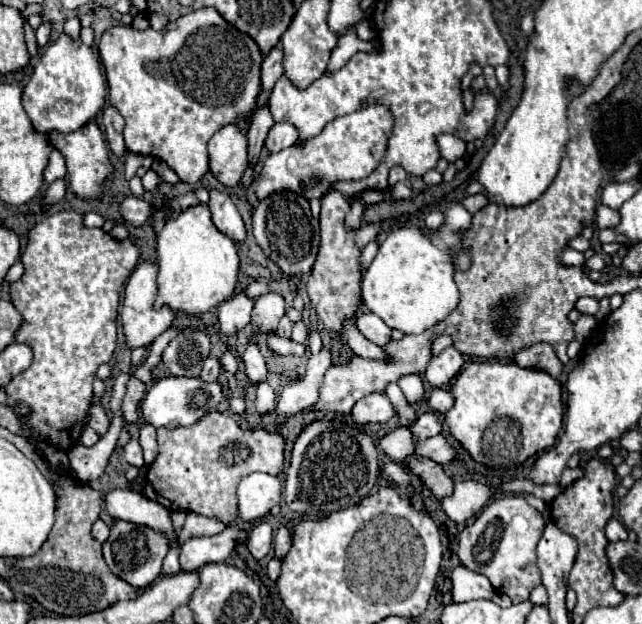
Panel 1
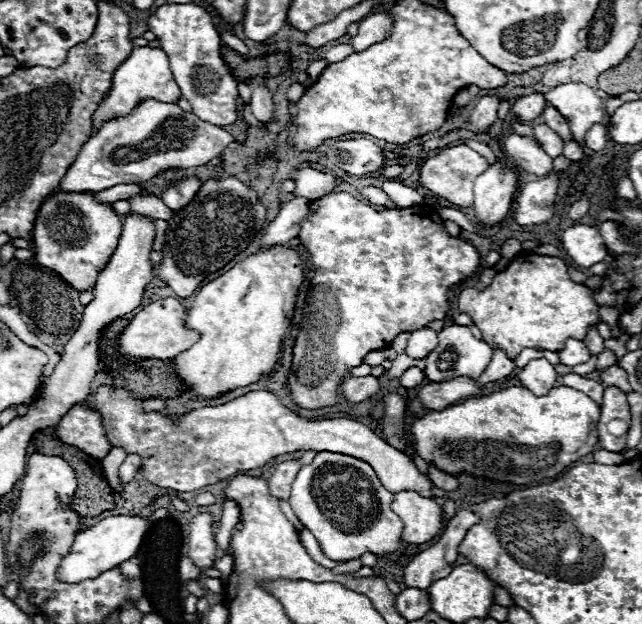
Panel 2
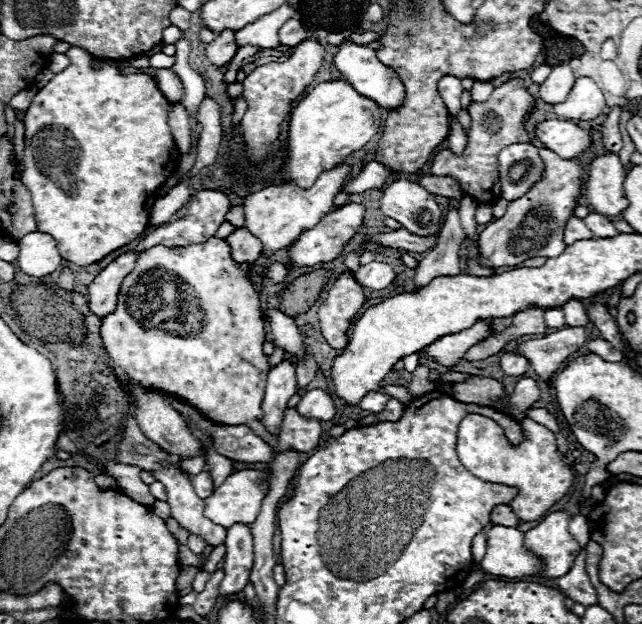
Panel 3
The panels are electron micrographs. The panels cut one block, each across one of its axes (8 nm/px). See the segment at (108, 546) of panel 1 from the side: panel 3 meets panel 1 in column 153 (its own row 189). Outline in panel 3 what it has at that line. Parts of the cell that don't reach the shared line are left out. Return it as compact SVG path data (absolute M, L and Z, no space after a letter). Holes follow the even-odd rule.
M548 148L538 150L544 162L542 178L518 200L510 202L506 214L494 222L488 222L478 234L478 256L484 268L502 268L502 266L518 266L520 262L544 256L554 258L564 252L566 244L562 240L568 218L572 216L578 198L582 196L584 184L584 168L580 158L560 158L556 152Z

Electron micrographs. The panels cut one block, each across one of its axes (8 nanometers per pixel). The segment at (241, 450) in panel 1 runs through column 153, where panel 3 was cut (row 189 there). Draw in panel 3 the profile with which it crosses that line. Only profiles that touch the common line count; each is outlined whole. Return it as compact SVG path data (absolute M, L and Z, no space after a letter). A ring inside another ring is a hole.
M512 78L492 90L492 96L484 104L470 104L470 118L472 128L468 134L468 144L462 156L454 156L446 148L438 150L430 162L430 172L434 176L454 176L464 194L474 196L476 200L488 200L494 202L500 198L500 184L498 184L498 152L504 146L516 144L516 142L528 142L532 134L524 130L522 122L528 116L528 112L534 106L534 98L528 94L522 78Z

